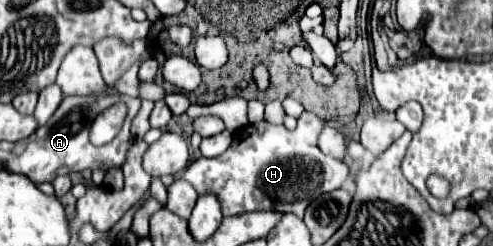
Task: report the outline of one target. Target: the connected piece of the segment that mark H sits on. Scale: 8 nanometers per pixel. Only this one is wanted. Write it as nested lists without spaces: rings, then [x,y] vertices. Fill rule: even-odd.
[[[303,113],[293,131],[267,121],[247,125],[233,135],[231,147],[213,159],[199,157],[183,177],[197,189],[199,195],[215,193],[221,201],[223,215],[245,211],[279,211],[303,217],[305,207],[323,193],[339,189],[349,175],[341,159],[327,157],[317,147],[317,135],[323,121],[313,113]]]

